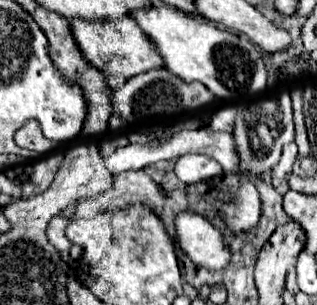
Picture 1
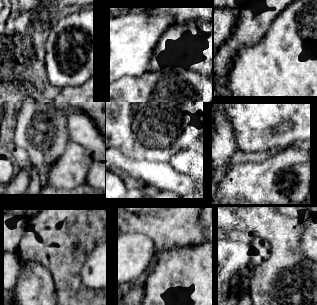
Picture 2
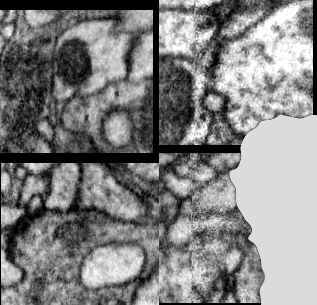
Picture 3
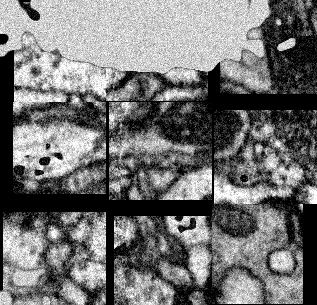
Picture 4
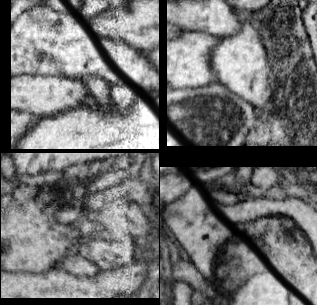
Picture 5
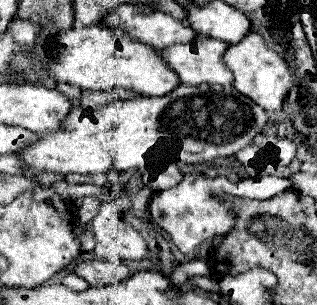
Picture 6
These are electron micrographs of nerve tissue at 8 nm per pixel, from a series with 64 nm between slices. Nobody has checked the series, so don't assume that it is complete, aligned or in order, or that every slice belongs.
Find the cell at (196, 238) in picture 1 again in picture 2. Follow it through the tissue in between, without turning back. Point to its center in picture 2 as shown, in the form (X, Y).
(126, 258)

